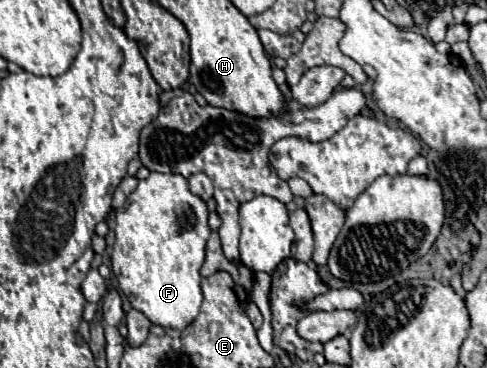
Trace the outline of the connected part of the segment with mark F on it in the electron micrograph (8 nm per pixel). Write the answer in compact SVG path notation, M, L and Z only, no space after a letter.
M151 173L139 181L137 189L127 197L125 205L115 213L115 247L111 255L111 269L117 277L119 289L129 297L131 307L141 311L153 325L185 329L195 321L203 293L201 293L201 265L205 261L205 245L209 239L207 205L201 197L189 191L187 179L177 173Z

